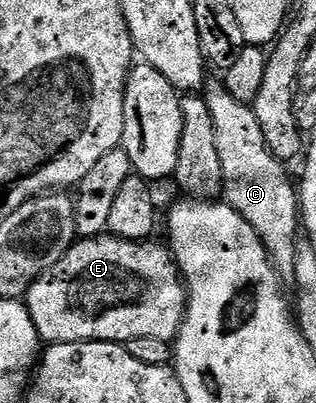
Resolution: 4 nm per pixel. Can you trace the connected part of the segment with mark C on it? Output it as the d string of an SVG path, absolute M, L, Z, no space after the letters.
M211 79L205 85L204 95L212 123L216 130L216 150L220 154L220 167L224 170L222 190L224 203L232 206L252 230L264 242L264 250L274 263L279 277L290 278L294 275L296 254L300 243L300 192L286 173L287 165L272 154L268 142L264 142L264 130L256 122L253 107L244 102L236 102L228 94L221 79Z

